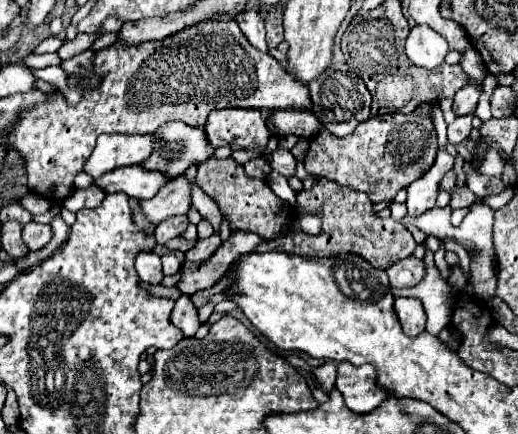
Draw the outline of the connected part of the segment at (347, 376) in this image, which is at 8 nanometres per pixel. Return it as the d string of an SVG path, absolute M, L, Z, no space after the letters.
M351 362L337 364L337 390L343 394L347 408L357 414L375 410L387 394L375 382L377 372L373 366L351 366Z

